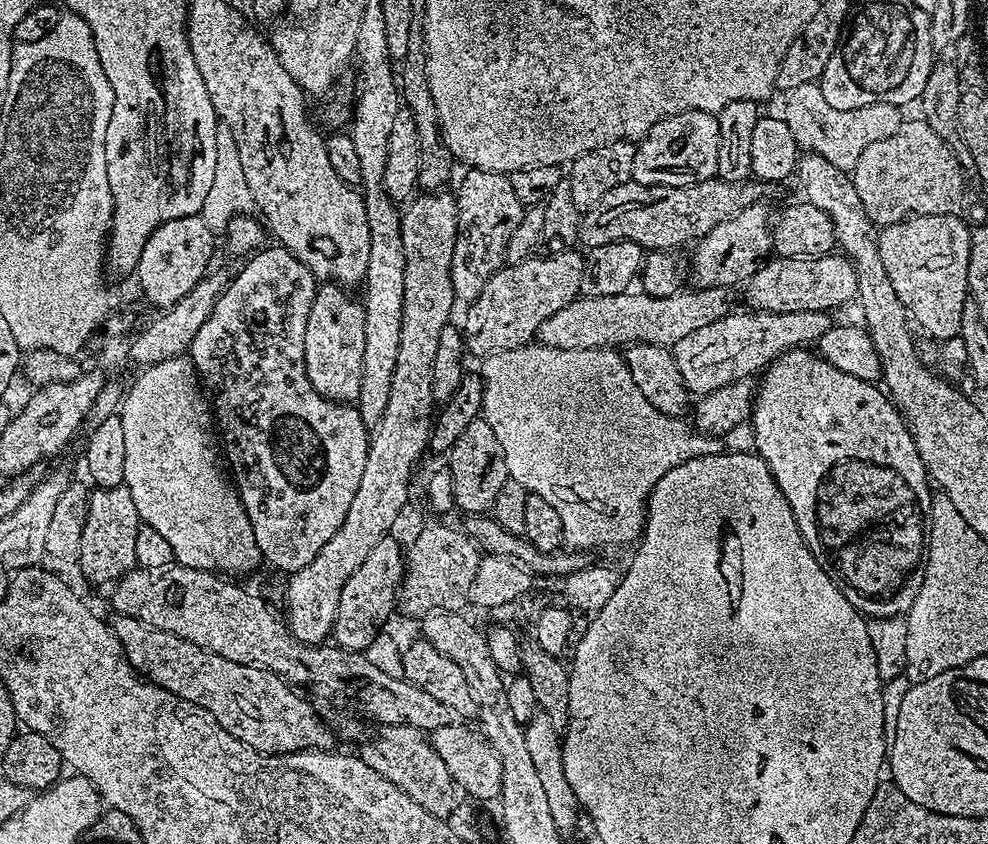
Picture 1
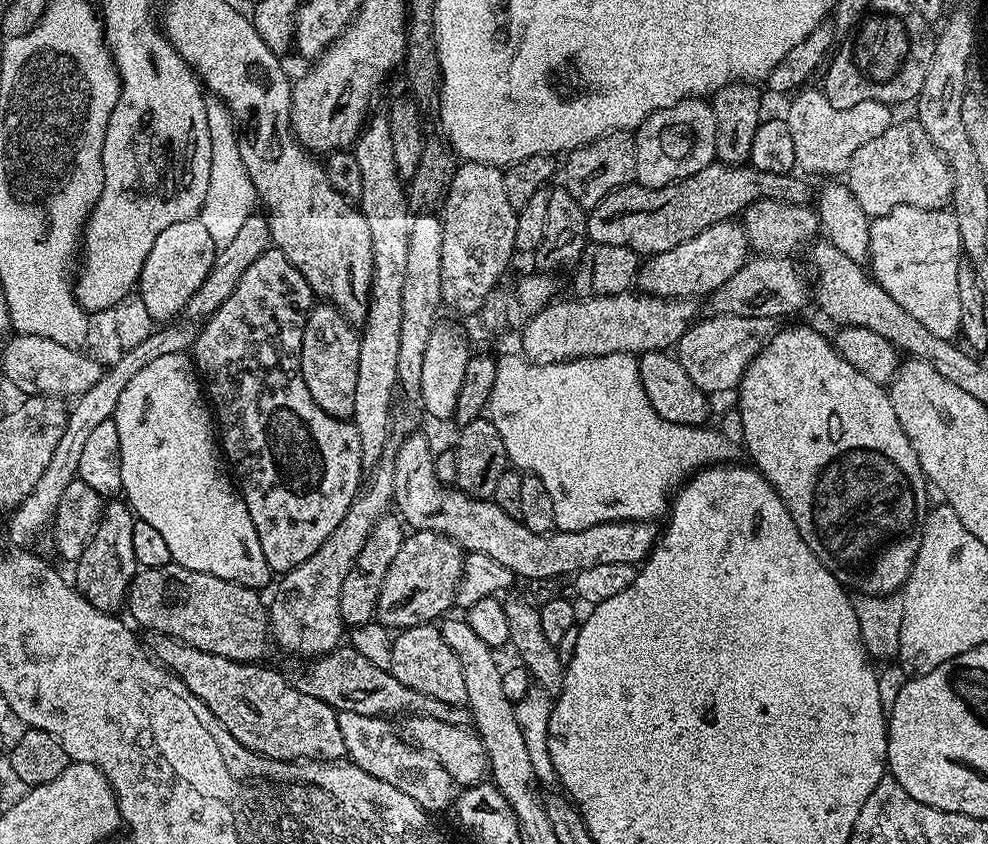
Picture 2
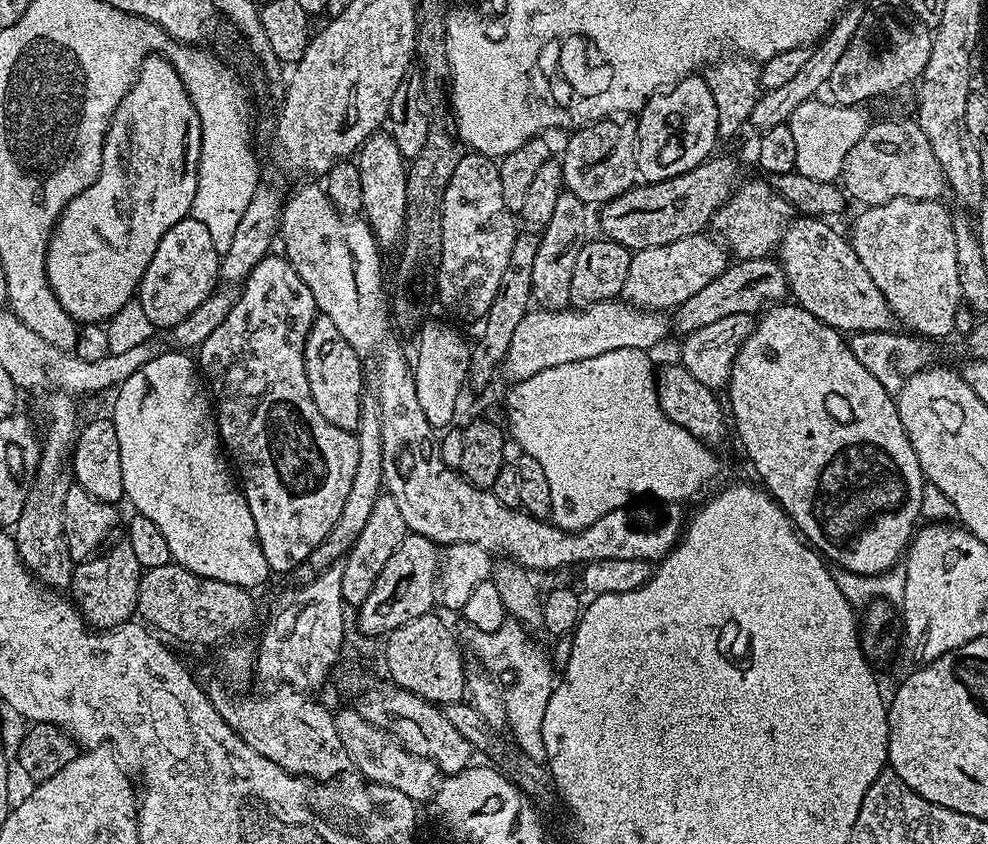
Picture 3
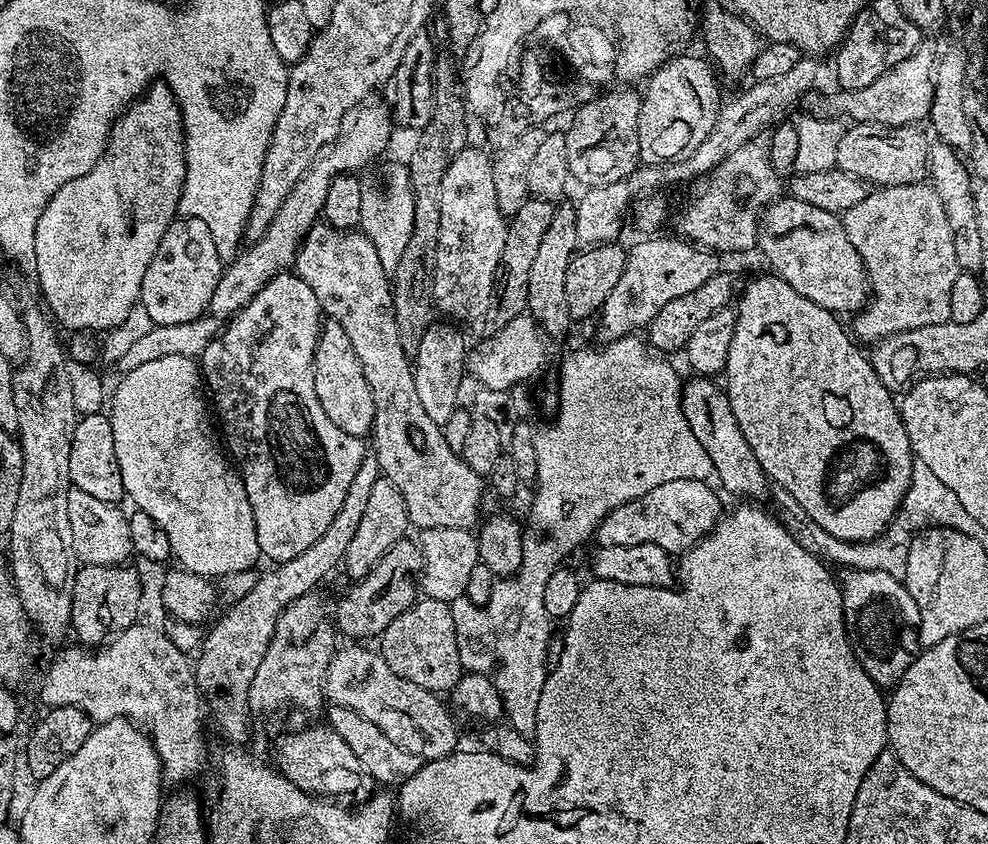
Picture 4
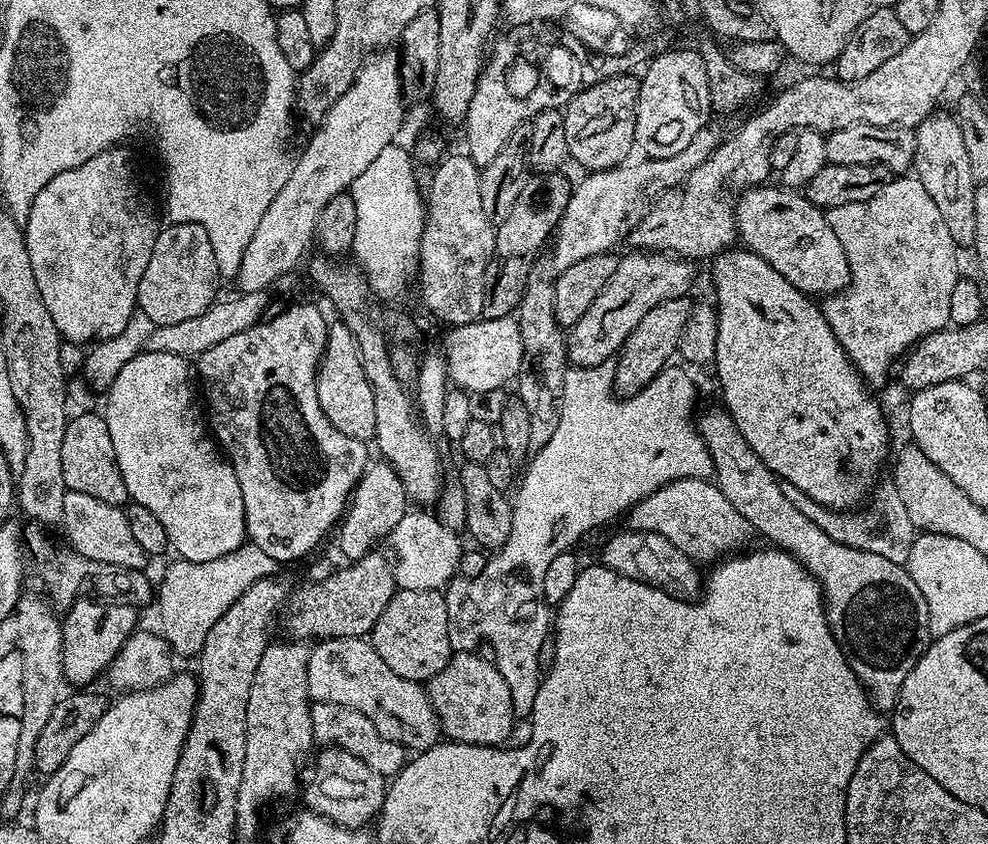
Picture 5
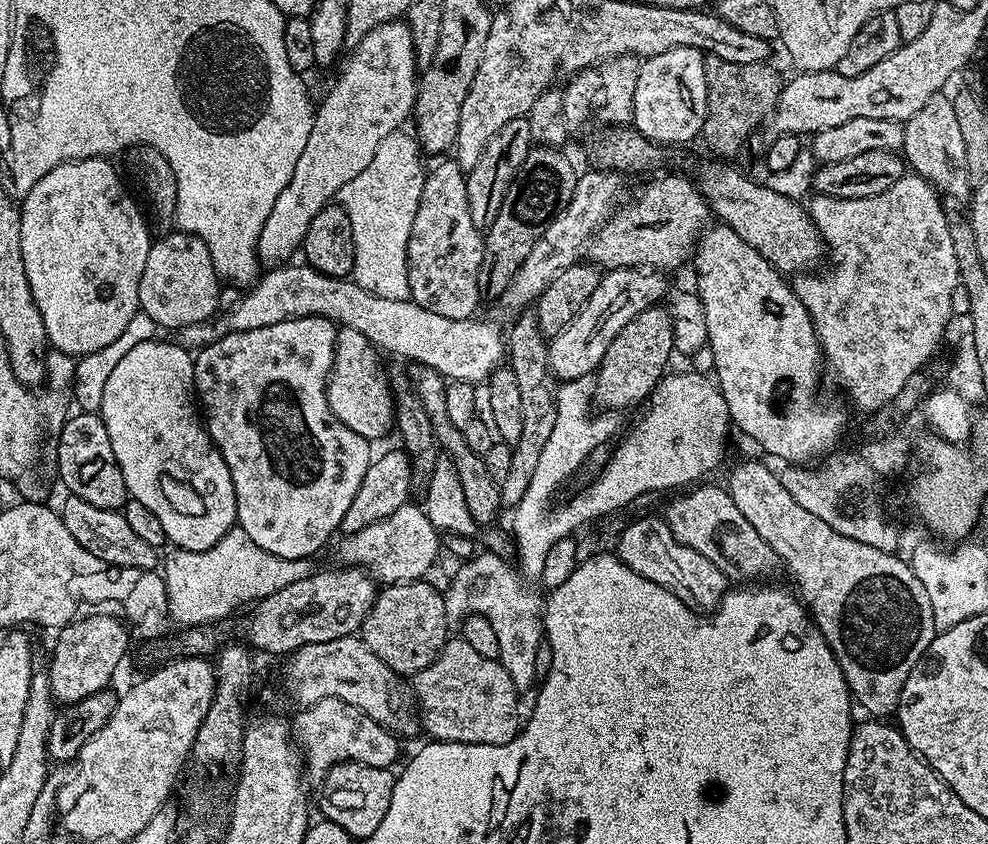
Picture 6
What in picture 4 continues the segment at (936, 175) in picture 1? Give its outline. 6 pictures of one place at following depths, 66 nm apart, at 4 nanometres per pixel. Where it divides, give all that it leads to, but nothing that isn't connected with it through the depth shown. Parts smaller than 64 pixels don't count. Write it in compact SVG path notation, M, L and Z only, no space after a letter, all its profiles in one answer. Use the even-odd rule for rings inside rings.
M861 124L852 126L845 131L838 142L838 158L836 168L850 174L854 178L863 180L868 186L883 186L893 188L903 184L918 184L928 176L928 149L930 140L920 133L919 127L903 124L900 128L881 128L875 124Z

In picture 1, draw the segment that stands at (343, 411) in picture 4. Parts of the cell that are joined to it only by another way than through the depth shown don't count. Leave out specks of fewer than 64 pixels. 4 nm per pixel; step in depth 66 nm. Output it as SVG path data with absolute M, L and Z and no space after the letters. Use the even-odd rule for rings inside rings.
M321 283L310 306L310 318L306 318L304 361L310 386L327 400L337 402L355 402L358 390L362 390L362 357L366 347L364 305L352 295L338 284Z

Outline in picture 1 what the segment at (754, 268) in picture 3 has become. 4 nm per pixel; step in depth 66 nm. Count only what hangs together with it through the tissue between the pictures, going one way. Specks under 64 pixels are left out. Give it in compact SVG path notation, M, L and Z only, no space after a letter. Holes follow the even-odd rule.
M843 254L826 256L776 256L765 260L763 266L743 285L744 300L754 312L773 312L774 314L794 314L798 310L814 310L831 313L832 308L840 308L857 299L858 274L848 257Z

